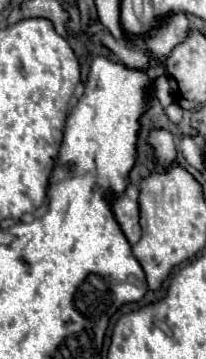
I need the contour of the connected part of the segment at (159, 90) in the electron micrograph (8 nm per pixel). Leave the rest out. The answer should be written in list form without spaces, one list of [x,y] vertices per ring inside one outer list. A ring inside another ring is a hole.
[[[165,76],[159,78],[159,80],[155,80],[155,94],[157,94],[159,102],[161,102],[165,108],[173,102],[173,98],[171,98],[171,90],[169,90],[169,82],[167,82]]]

